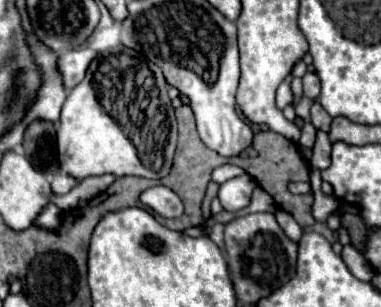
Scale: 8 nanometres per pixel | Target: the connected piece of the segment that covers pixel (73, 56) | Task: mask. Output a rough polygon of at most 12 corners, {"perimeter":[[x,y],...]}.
{"perimeter":[[75,48],[57,56],[65,90],[83,80],[95,52]]}

